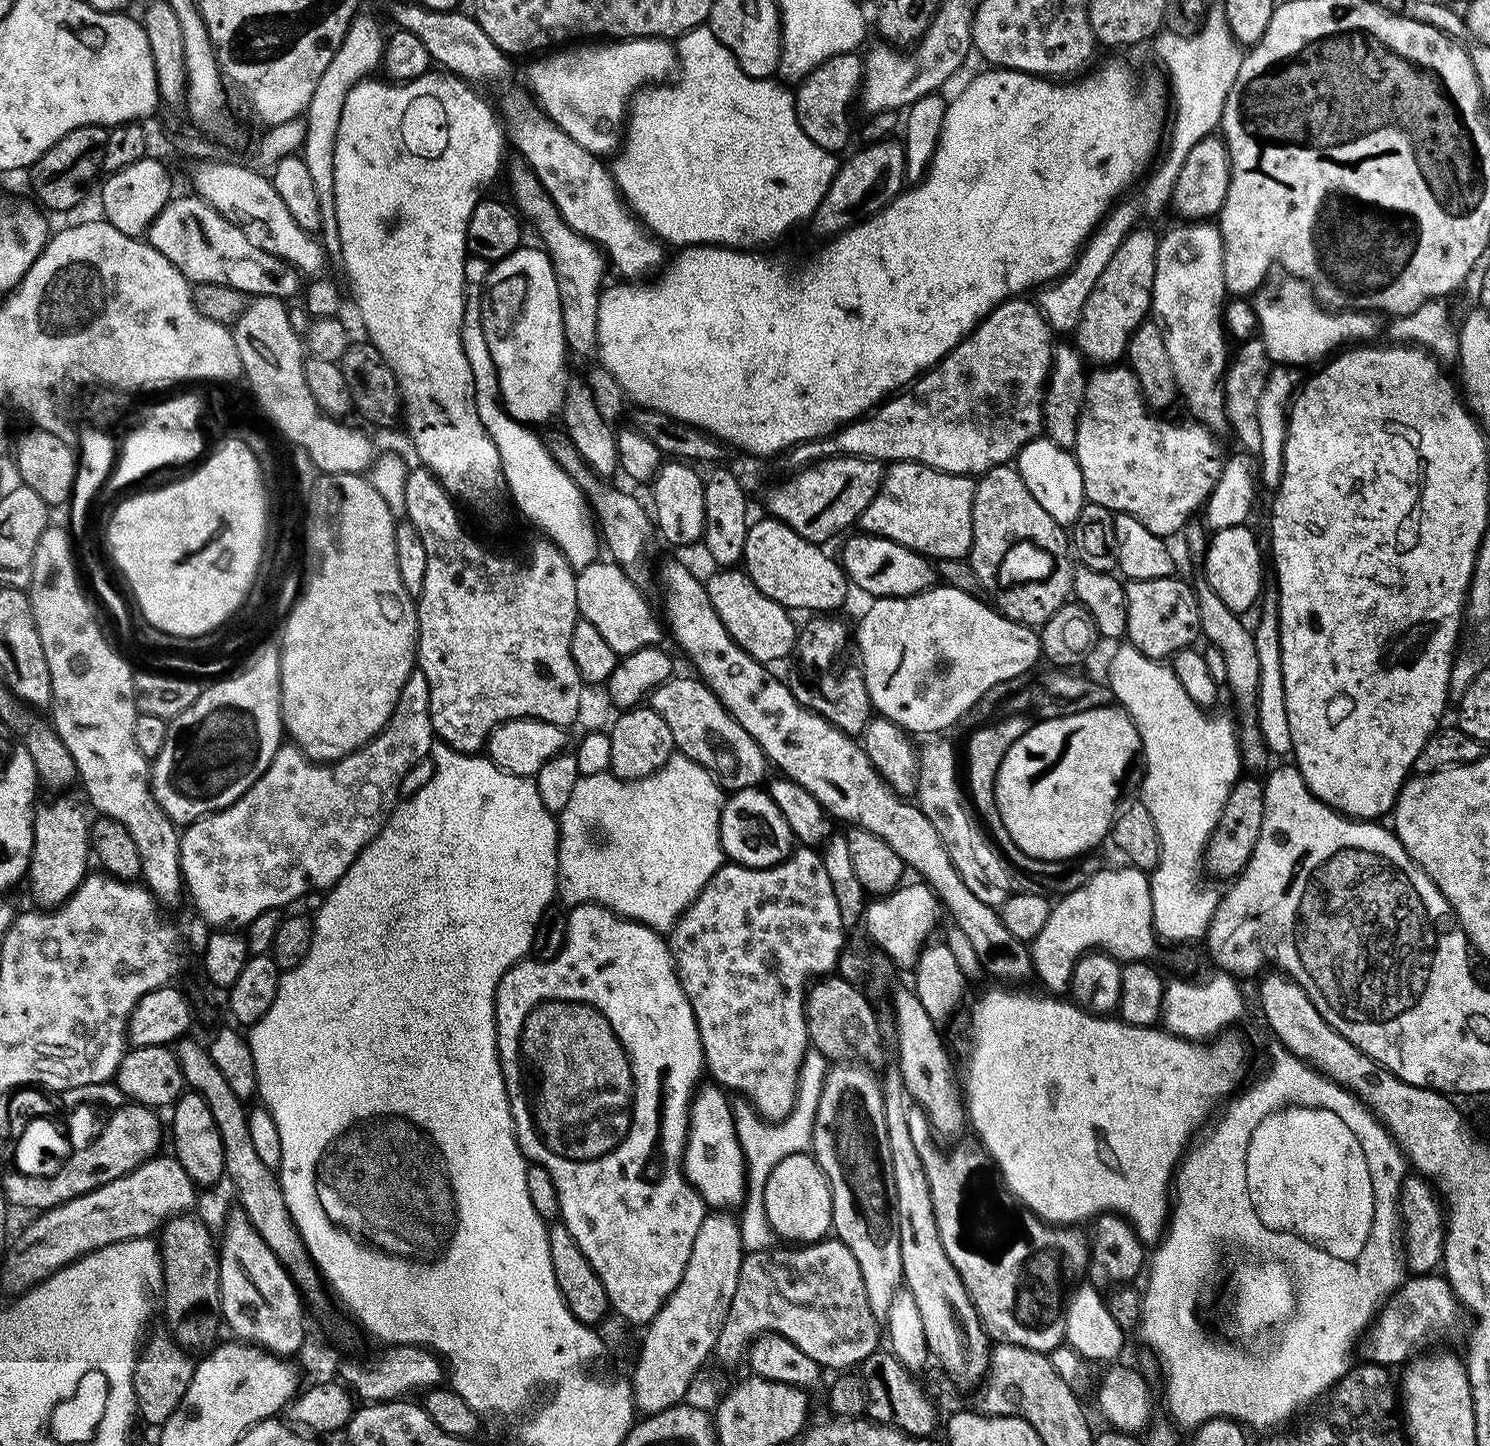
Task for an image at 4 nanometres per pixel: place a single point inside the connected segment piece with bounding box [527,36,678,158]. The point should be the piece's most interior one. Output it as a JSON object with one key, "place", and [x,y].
{"place":[586,91]}

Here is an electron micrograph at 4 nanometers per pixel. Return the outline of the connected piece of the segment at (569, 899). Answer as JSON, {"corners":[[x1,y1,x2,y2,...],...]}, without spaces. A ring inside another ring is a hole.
{"corners":[[673,754,654,774,642,780,620,780,611,771,602,774,580,776,574,790,571,791,570,802,558,814,560,829,560,845,556,848,558,854,558,870,556,871,556,890,559,899,565,900,568,906,578,904,601,904,625,920,637,920,648,928,653,928,661,934,671,933,672,928,680,916,698,898,698,894,710,882,710,878,725,863,724,847,720,844,720,812,724,809,725,793,717,779,710,771,698,762,681,754]]}

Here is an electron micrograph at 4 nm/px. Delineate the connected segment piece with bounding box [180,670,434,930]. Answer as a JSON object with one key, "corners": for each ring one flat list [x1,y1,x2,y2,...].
{"corners":[[419,670,413,671,412,675,408,677,408,681,404,683,404,689,400,691,396,708,392,711,392,717,388,719,388,724,373,740,369,740,367,744,357,748,355,752,351,752,349,756,344,756,335,762,313,762,295,744,291,742,281,743,280,749,276,751,270,762,270,766,257,778,254,786,250,786,250,790,246,790,246,794,242,794,242,798,238,798,232,805,223,808,220,812,213,812,205,816,203,820,197,820,195,824,187,825,180,838,180,875,184,878,187,895,190,900,192,896,197,910,200,911,201,918,208,924,216,924,212,926,220,930,227,929,229,926,246,926,254,918,258,918,258,914,271,908,283,909,284,904,298,899,300,895,303,897,309,890,320,890,316,888,327,890,333,884,337,884,346,874,348,867,358,858,360,851,380,833,380,829,384,827,384,823,391,816,392,809,398,803,402,778,419,760,425,759,431,753,434,733,429,704,430,692,426,686,426,678]]}

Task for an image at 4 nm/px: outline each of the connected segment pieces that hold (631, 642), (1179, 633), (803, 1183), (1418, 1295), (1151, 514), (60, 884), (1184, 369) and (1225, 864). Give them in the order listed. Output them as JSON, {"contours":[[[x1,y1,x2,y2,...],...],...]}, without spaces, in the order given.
{"contours":[[[597,562,579,569,576,577,576,593,578,594,578,606,580,608,580,616,594,626,594,630,598,630,602,634,602,638,606,638,606,643,610,646,610,650,614,650,617,657,623,658,632,652,640,651,643,648,651,648,659,645,660,628,662,632,662,624,652,613,650,605,644,601,641,589,635,580,631,580,629,576,621,570,620,565,615,562]],[[1175,575,1153,580,1129,580,1124,584,1126,594,1126,640,1139,652,1146,654,1151,660,1167,661,1177,652,1191,649,1201,639,1200,619,1198,618,1198,598,1196,589,1184,580,1176,580]],[[799,1152,784,1156,770,1174,765,1186,766,1218,775,1235,797,1245,815,1244,832,1232,832,1195,824,1171,811,1154]],[[1412,1274,1407,1277,1397,1287,1396,1291,1380,1305,1378,1315,1373,1319,1370,1327,1363,1333,1362,1339,1358,1344,1360,1352,1365,1361,1374,1364,1383,1364,1393,1366,1392,1364,1403,1365,1405,1362,1413,1359,1417,1350,1423,1349,1428,1339,1435,1332,1452,1332,1456,1328,1456,1323,1462,1317,1462,1305,1456,1296,1452,1293,1452,1287,1448,1284,1447,1279,1440,1274]],[[1100,366,1095,371,1088,378,1074,449,1082,470,1084,495,1091,503,1106,506,1114,514,1125,512,1138,518,1150,534,1172,538,1189,523,1192,511,1199,509,1210,496,1221,472,1220,444,1208,430,1201,431,1201,436,1192,428,1182,429,1180,436,1159,436,1156,420,1148,413,1144,391,1131,367]],[[52,800,45,808,37,807,34,812,32,829,32,860,28,863,28,883,30,894,39,909,51,910,64,904,78,890,78,886,89,875,90,861,90,816,84,813,83,803,75,804,72,800]],[[1180,222,1177,225,1165,236,1161,235,1156,245,1152,312,1164,330,1179,395,1188,396,1189,410,1200,414,1205,429,1217,430,1228,424,1224,384,1230,348,1228,350,1224,341,1224,247,1215,223]],[[1244,774,1236,781,1226,800,1226,806,1216,823,1216,829,1212,831,1212,837,1208,840,1208,846,1204,850,1203,867,1212,876,1221,876,1224,882,1231,881,1244,871,1250,862,1250,854,1254,854,1254,846,1258,842,1258,834,1262,834,1262,814,1264,813,1264,785,1255,775]]]}

